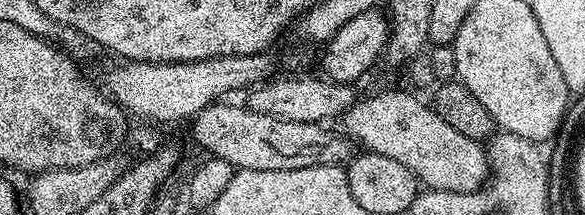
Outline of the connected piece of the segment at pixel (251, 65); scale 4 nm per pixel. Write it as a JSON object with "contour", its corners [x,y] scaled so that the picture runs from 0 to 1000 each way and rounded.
{"contour":[[[465,251],[390,256],[325,293],[209,288],[186,349],[185,437],[222,540],[262,581],[303,572],[308,553],[342,540],[352,498],[391,451],[397,423],[434,409],[462,363],[474,293]]]}

